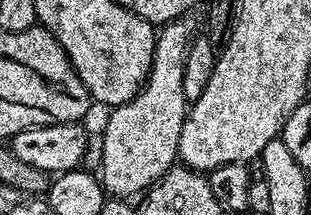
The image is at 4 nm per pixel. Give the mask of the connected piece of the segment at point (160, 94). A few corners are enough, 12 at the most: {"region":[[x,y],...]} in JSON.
{"region":[[192,16],[159,27],[144,87],[99,135],[112,198],[177,165]]}

